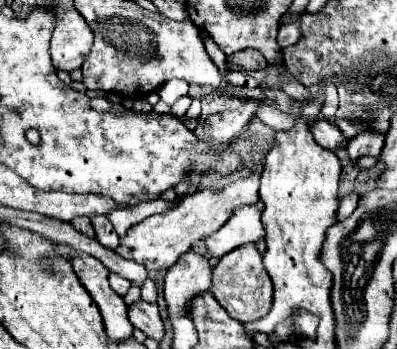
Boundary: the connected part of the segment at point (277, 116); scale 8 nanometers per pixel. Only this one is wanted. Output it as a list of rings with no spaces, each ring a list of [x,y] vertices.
[[[259,101],[257,103],[257,109],[255,109],[255,117],[269,125],[271,129],[275,131],[291,131],[293,125],[295,125],[295,117],[293,115],[287,115],[283,111],[279,111],[275,105],[269,105],[265,101]]]

